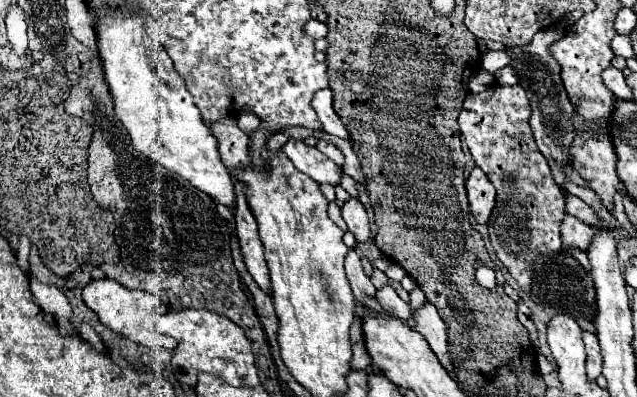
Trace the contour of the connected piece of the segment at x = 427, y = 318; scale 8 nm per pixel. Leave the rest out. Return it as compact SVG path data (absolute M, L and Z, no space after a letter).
M425 301L425 305L415 311L413 329L427 339L427 343L429 343L429 347L433 349L433 353L437 355L439 363L449 371L449 375L451 375L453 379L457 379L457 375L455 375L455 371L453 371L453 365L451 365L449 349L447 349L445 323L441 321L437 309L435 309L429 301Z

